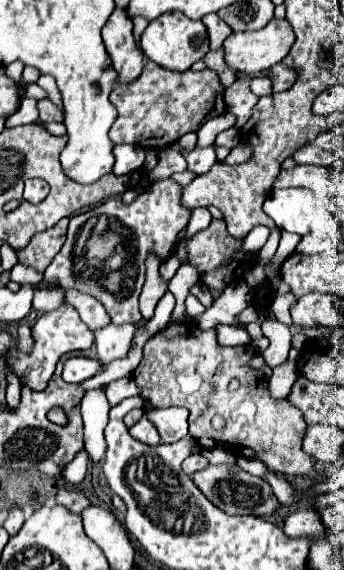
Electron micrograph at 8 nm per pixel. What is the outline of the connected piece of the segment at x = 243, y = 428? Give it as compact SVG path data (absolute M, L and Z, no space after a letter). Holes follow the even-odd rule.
M194 321L188 323L168 323L162 331L158 331L146 345L144 345L144 359L132 373L136 385L142 389L142 399L156 405L168 407L178 405L190 411L190 435L204 447L204 449L226 449L246 459L258 459L270 471L292 475L292 477L320 477L322 471L316 469L312 457L302 451L302 437L306 431L306 421L300 409L296 409L288 399L274 399L268 391L268 377L264 371L250 367L252 357L258 355L252 345L240 347L222 347L216 339L214 329L202 331ZM200 403L206 405L200 417ZM220 415L224 419L222 429L212 427L212 419Z

